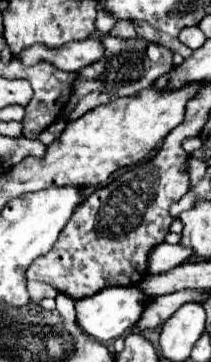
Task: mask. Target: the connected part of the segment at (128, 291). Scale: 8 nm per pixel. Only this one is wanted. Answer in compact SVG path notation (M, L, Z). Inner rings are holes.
M111 286L105 288L89 298L81 298L75 302L75 312L77 312L77 324L81 330L91 336L97 342L109 342L119 336L123 336L127 330L135 326L139 320L143 306L145 306L147 296L137 288L137 286Z

